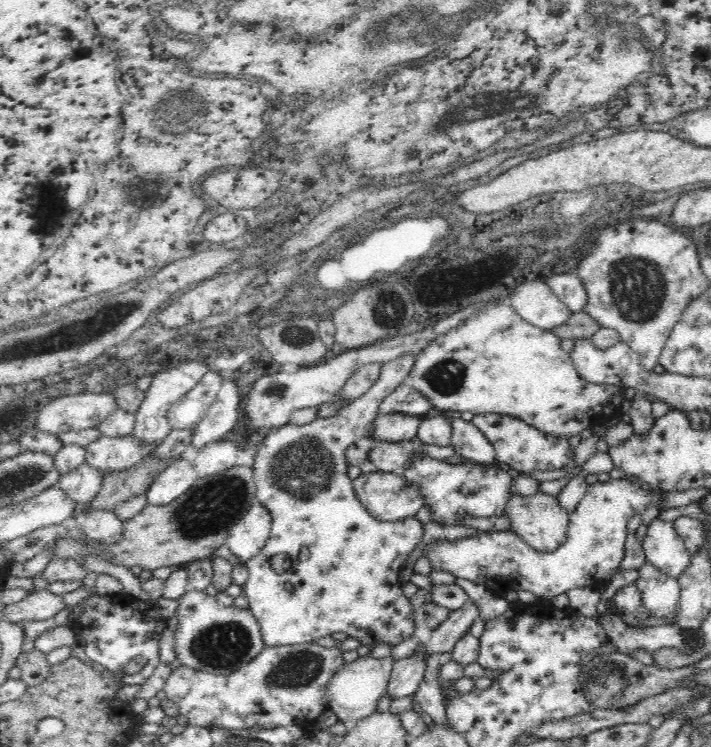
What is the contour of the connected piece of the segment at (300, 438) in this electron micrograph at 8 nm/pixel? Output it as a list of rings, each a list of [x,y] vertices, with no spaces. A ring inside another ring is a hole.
[[[406,353],[387,362],[370,390],[346,404],[334,416],[317,417],[302,426],[287,422],[258,444],[253,464],[256,498],[272,515],[272,526],[263,550],[245,562],[249,577],[245,582],[244,595],[260,625],[266,647],[313,643],[317,638],[334,632],[346,632],[349,638],[370,647],[379,644],[395,647],[414,634],[414,607],[411,600],[404,596],[400,570],[422,540],[424,524],[414,516],[399,522],[384,522],[372,516],[356,498],[353,480],[347,473],[349,462],[345,452],[357,440],[368,437],[370,424],[378,416],[380,403],[406,382],[416,359],[414,353]],[[278,554],[287,554],[292,561],[290,568],[282,574],[277,574],[270,563],[272,557]],[[286,584],[292,586],[290,592],[286,590]]]

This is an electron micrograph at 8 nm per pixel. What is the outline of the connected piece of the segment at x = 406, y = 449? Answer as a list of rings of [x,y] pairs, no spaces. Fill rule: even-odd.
[[[420,439],[398,443],[378,441],[368,451],[368,460],[382,472],[399,472],[410,459],[426,455],[422,445],[426,444]]]

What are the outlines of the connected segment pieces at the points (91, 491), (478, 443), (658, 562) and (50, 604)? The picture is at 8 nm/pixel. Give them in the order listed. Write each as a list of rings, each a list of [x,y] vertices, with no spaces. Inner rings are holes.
[[[85,462],[77,469],[62,475],[58,486],[68,497],[72,498],[76,505],[83,505],[90,502],[100,492],[104,477],[100,469]]]
[[[448,418],[452,425],[451,445],[455,452],[466,461],[476,464],[494,464],[495,450],[486,435],[472,421],[461,418]]]
[[[656,517],[647,526],[647,529],[648,533],[646,534],[646,538],[644,538],[644,542],[641,544],[645,552],[645,559],[662,572],[669,574],[671,577],[678,578],[689,565],[692,553],[687,551],[684,541],[677,535],[672,521],[666,521],[666,519]]]
[[[47,589],[26,595],[19,602],[5,605],[2,620],[23,623],[31,620],[48,620],[58,612],[68,608],[60,595]]]

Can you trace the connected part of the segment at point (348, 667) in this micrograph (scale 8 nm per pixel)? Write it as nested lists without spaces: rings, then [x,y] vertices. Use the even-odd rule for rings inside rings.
[[[360,656],[353,663],[344,663],[344,666],[329,680],[327,686],[330,709],[346,726],[347,731],[356,728],[360,720],[377,712],[378,702],[386,695],[387,684],[391,677],[394,660],[391,656],[374,658]]]

